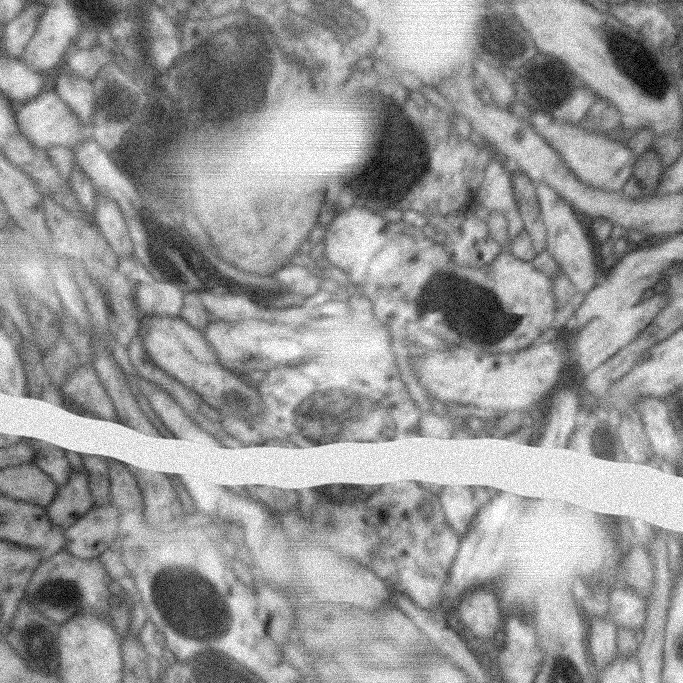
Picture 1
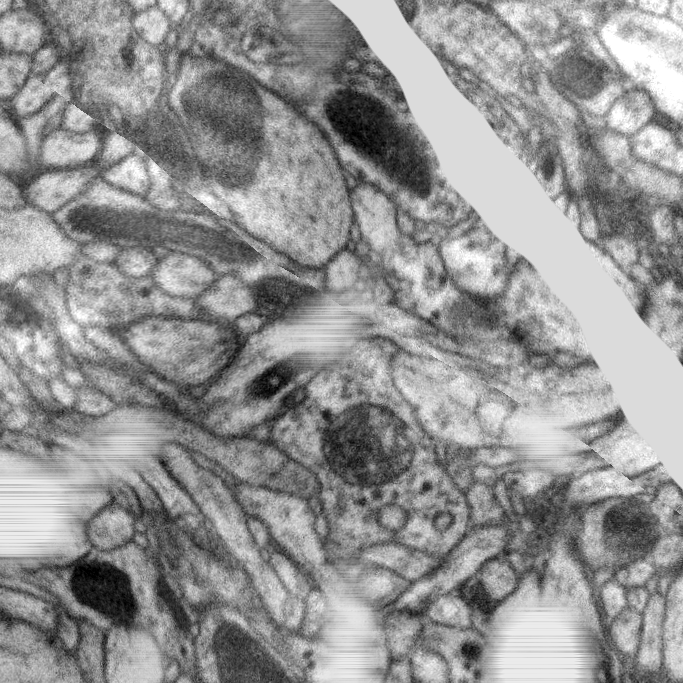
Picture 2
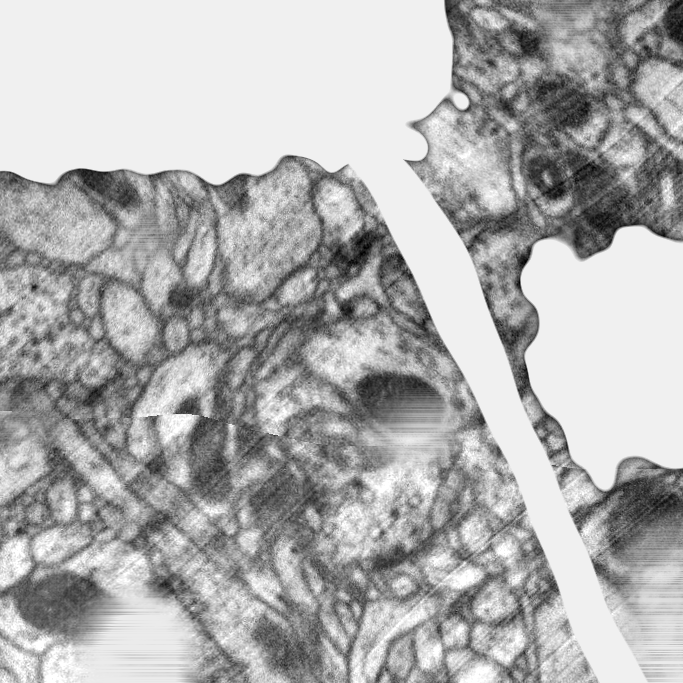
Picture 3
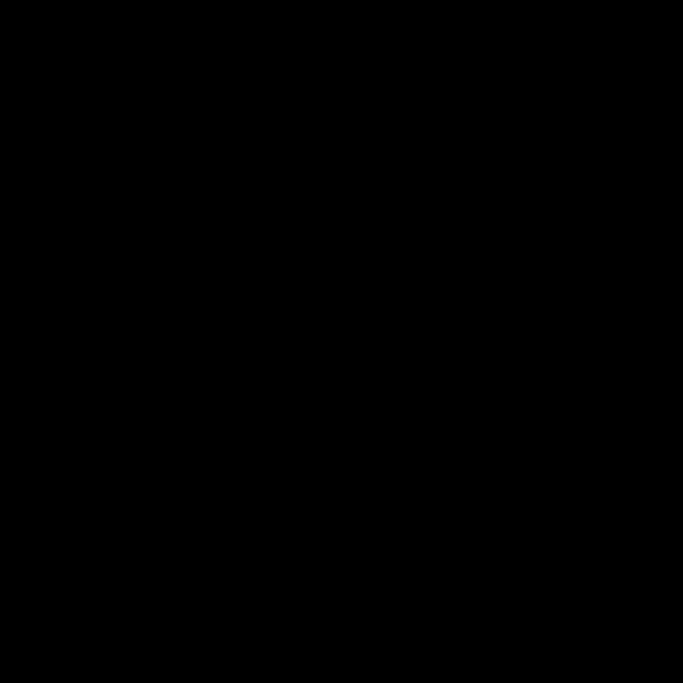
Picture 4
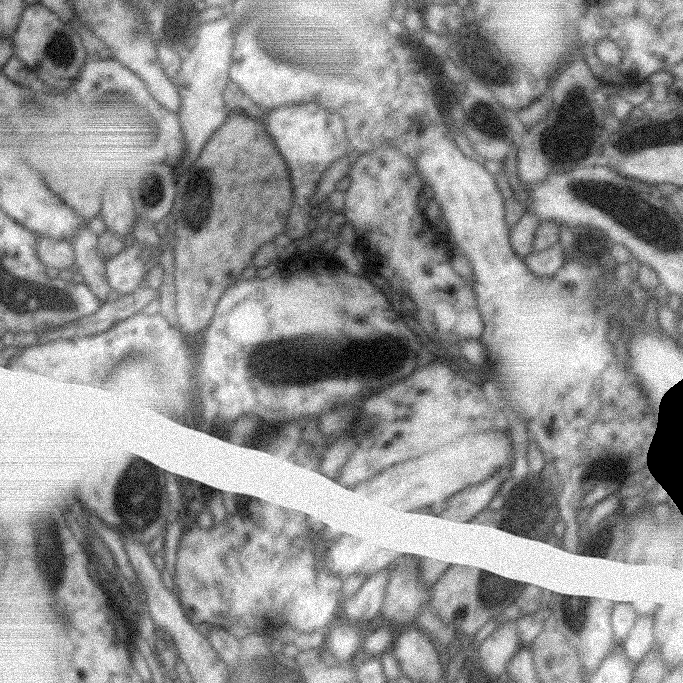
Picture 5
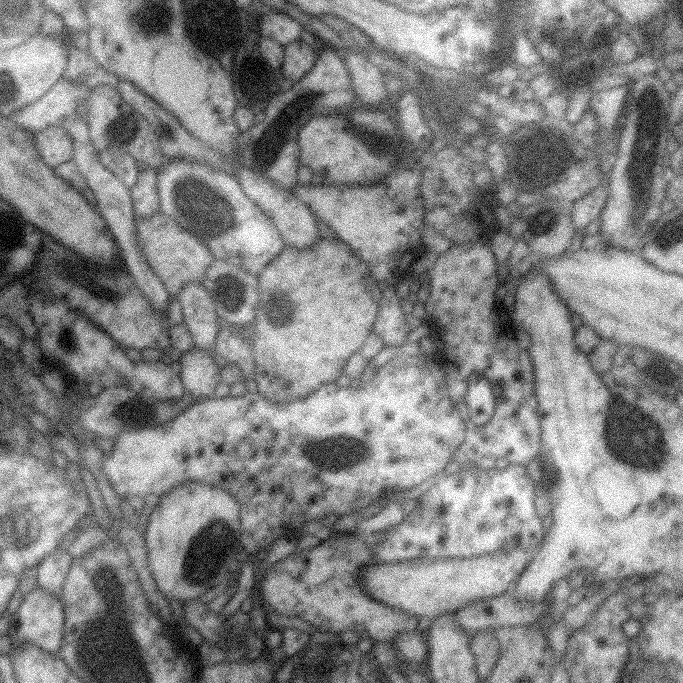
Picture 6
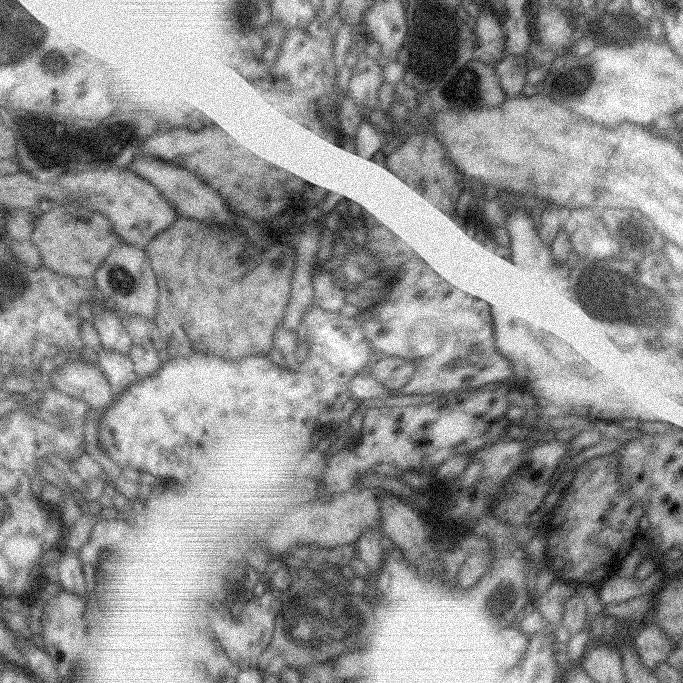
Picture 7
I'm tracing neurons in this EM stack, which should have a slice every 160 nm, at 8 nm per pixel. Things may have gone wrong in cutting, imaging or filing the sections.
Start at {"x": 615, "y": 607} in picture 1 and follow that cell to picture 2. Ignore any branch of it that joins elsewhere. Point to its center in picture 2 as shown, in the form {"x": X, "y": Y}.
{"x": 635, "y": 574}

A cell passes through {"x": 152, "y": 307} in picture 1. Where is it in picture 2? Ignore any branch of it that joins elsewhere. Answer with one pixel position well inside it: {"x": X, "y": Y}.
{"x": 226, "y": 299}

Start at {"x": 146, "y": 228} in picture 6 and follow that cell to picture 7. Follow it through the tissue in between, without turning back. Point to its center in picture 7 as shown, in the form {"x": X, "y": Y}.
{"x": 73, "y": 239}

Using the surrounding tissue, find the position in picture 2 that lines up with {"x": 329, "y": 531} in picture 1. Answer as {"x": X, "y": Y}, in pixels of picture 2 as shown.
{"x": 352, "y": 506}

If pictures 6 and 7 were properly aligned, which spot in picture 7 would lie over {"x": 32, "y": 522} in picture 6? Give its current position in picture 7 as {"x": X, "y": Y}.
{"x": 28, "y": 513}

